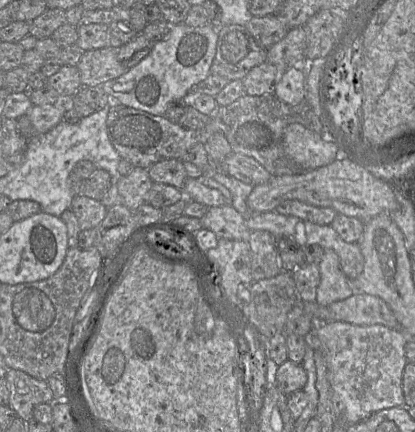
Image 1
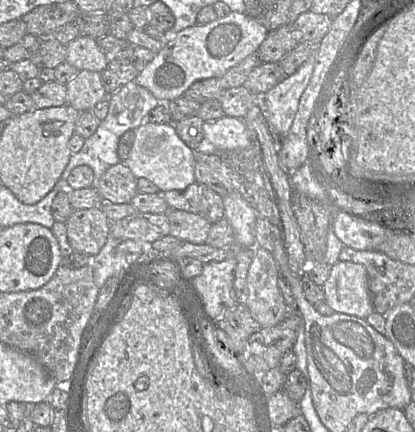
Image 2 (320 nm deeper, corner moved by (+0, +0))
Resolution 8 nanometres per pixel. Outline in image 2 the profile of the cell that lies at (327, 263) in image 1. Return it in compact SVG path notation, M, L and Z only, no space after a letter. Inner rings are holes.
M339 260L332 266L322 290L325 302L336 313L366 319L375 311L367 271L361 264Z

